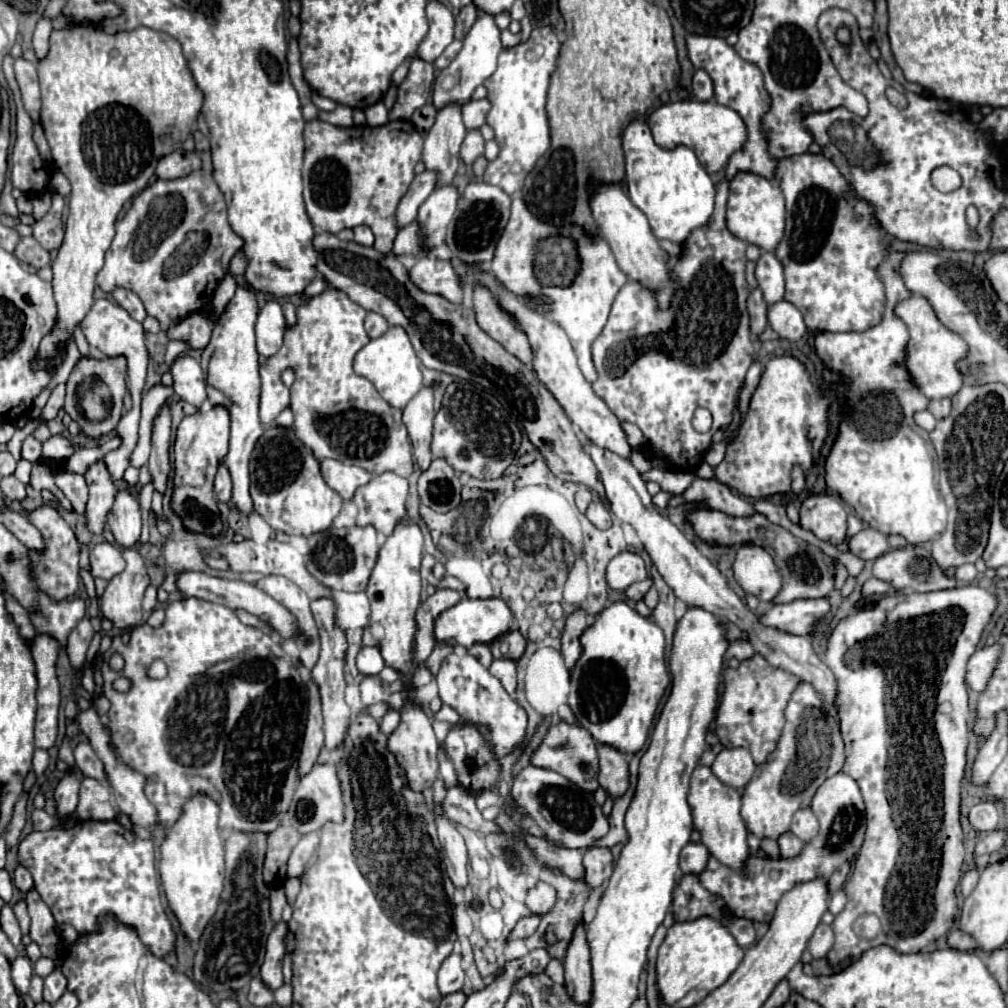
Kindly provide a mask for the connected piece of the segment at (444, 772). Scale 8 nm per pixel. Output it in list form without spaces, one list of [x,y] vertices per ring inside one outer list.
[[[443,758],[443,760],[439,762],[439,774],[441,774],[441,778],[445,780],[445,786],[447,786],[447,788],[453,788],[453,786],[457,784],[455,766],[453,766],[453,762],[451,762],[449,758]]]

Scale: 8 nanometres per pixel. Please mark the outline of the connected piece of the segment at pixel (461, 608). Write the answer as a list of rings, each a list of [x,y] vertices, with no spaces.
[[[463,598],[459,604],[441,612],[439,618],[435,620],[435,640],[447,642],[449,646],[459,644],[465,648],[471,648],[475,642],[489,644],[493,638],[497,638],[509,630],[509,622],[511,622],[511,612],[503,600],[497,600],[497,598],[487,598],[487,600]]]

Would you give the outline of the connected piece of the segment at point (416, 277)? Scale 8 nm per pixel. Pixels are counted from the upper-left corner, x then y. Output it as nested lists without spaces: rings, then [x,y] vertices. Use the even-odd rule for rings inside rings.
[[[421,256],[417,264],[409,270],[411,282],[429,294],[439,294],[449,302],[459,304],[463,300],[463,288],[449,260],[439,260],[435,256]]]

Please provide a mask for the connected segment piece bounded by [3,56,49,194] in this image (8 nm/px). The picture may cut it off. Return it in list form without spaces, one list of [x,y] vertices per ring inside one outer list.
[[[5,56],[3,60],[3,72],[7,78],[7,84],[13,92],[15,104],[17,104],[17,140],[13,146],[13,170],[11,170],[11,182],[15,188],[23,190],[25,194],[39,194],[47,188],[49,182],[49,174],[47,168],[43,164],[43,160],[39,158],[37,146],[33,144],[33,120],[27,114],[27,110],[23,108],[21,102],[21,94],[15,82],[15,74],[13,74],[13,58]]]

